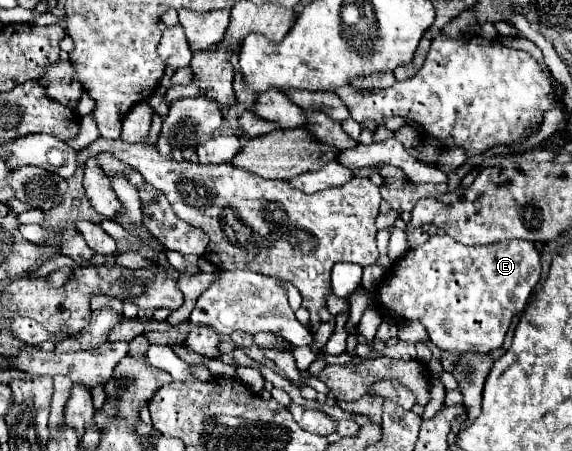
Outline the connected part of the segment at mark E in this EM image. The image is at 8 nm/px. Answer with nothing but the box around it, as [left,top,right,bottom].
[374,235,540,355]

